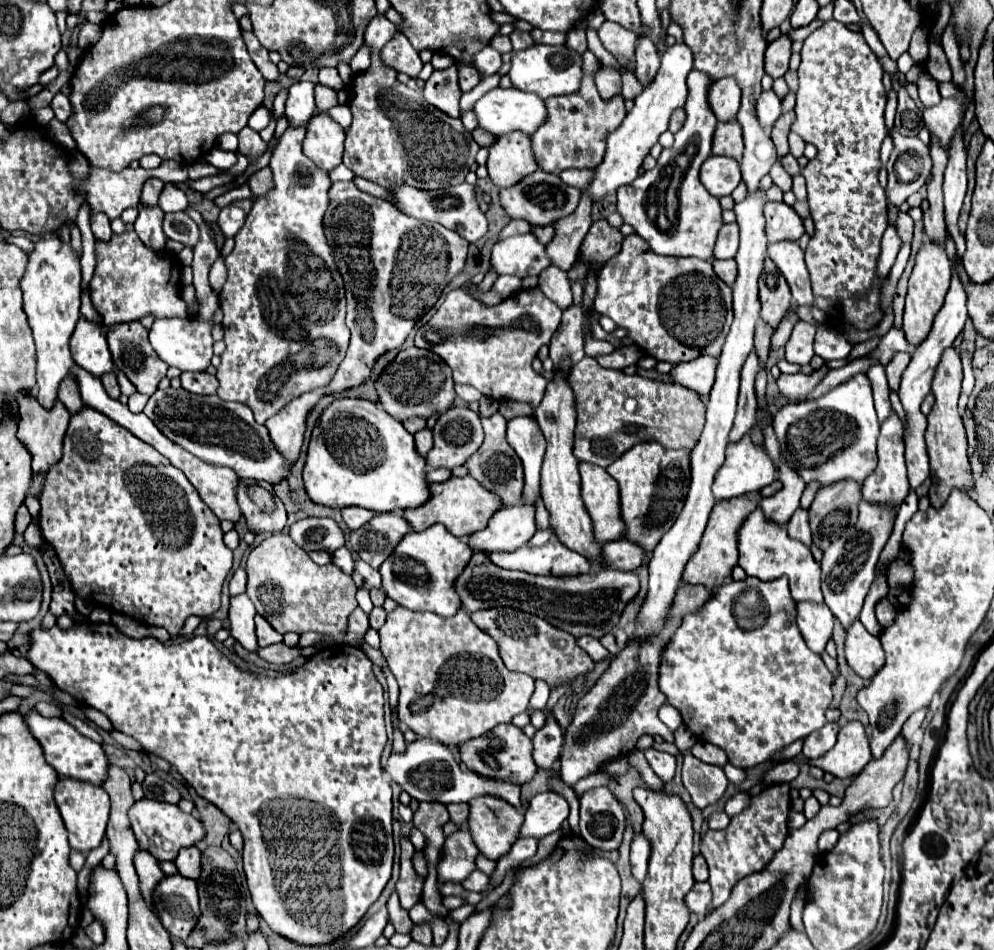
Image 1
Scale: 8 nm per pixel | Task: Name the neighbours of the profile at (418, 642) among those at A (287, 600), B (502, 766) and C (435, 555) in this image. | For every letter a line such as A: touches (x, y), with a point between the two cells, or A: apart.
A: apart
B: touches (485, 734)
C: touches (430, 611)

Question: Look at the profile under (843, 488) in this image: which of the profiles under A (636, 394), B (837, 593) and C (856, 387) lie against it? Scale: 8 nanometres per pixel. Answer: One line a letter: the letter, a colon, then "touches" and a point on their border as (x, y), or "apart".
A: apart
B: touches (852, 525)
C: touches (842, 480)

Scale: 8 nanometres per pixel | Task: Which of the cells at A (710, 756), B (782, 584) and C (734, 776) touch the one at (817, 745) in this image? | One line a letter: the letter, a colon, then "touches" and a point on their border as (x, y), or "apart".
A: apart
B: touches (815, 730)
C: apart

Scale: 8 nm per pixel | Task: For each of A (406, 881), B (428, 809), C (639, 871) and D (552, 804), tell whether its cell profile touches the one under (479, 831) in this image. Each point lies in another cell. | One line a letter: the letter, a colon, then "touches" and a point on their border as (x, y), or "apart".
A: apart
B: apart
C: apart
D: touches (521, 824)

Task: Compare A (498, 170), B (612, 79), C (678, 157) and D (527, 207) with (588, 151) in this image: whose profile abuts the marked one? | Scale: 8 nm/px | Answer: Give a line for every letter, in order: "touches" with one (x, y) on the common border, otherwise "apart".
A: touches (532, 152)
B: touches (598, 89)
C: apart
D: touches (547, 172)

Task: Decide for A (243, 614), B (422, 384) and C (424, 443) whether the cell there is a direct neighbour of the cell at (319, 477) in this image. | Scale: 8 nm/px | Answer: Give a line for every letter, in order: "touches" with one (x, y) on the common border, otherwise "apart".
A: apart
B: touches (387, 412)
C: touches (414, 448)

